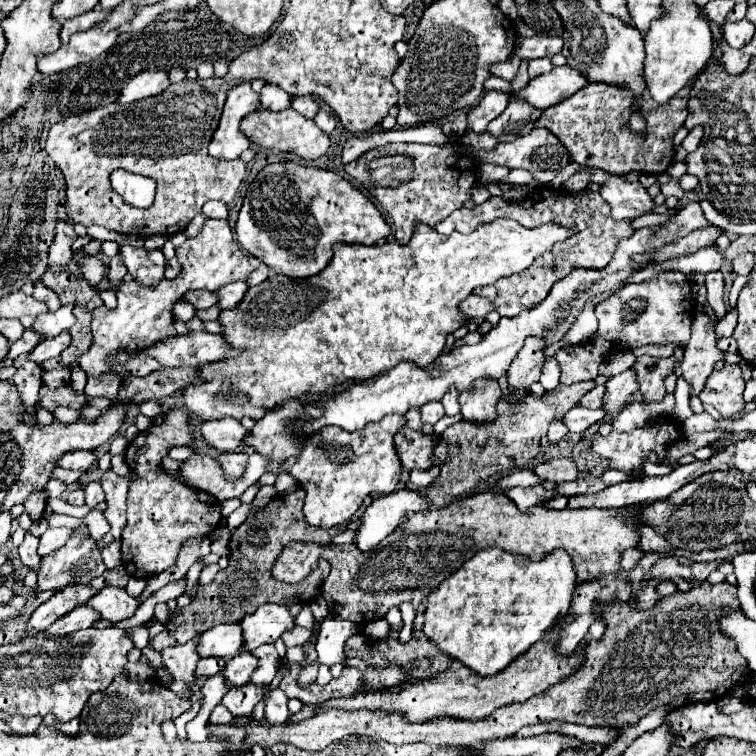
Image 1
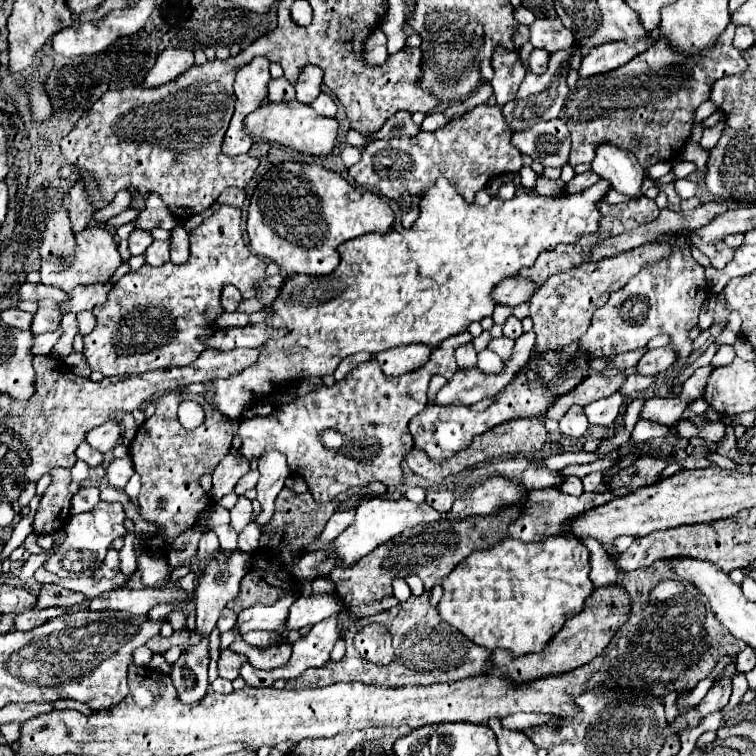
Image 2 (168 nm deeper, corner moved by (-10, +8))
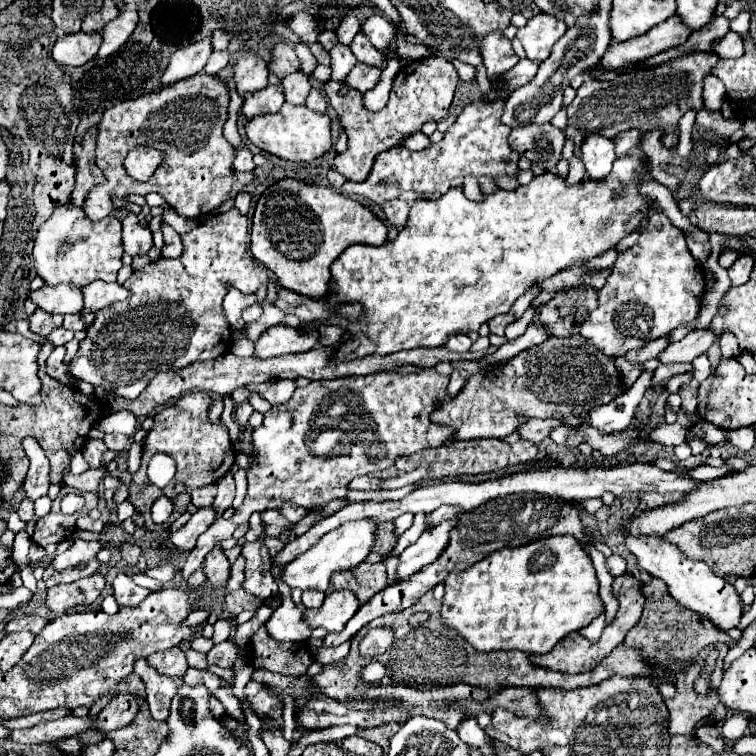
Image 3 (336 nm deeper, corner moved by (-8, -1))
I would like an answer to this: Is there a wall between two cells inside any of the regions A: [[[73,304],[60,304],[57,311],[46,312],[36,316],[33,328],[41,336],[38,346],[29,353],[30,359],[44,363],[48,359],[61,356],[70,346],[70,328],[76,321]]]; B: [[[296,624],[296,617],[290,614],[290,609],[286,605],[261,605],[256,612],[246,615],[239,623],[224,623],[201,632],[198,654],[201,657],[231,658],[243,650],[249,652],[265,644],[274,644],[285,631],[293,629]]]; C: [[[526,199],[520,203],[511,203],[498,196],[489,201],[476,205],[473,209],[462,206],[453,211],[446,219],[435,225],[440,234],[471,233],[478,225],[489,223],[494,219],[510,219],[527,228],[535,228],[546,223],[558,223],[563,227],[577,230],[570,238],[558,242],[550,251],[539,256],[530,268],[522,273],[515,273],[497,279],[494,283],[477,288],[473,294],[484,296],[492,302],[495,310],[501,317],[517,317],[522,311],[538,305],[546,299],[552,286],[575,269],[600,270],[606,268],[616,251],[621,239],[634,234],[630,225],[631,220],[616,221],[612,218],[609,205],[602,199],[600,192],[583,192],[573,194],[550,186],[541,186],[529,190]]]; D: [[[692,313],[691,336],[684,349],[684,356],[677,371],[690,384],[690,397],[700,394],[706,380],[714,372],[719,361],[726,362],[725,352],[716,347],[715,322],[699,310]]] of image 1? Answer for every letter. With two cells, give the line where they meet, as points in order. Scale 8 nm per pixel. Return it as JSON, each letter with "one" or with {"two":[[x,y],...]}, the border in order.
{"A":{"two":[[68,330],[63,330],[58,334],[41,340]]},"B":{"two":[[241,622],[242,636],[243,649]]},"C":"one","D":"one"}

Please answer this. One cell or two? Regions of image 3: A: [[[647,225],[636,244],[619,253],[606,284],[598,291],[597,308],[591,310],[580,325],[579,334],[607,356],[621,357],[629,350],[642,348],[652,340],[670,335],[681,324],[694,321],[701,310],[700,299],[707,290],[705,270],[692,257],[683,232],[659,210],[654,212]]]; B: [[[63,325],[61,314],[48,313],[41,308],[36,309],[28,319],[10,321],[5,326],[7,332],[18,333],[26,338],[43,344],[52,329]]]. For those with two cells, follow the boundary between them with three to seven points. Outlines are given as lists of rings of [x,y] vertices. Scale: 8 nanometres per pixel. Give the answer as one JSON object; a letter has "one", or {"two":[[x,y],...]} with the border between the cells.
{"A":"one","B":{"two":[[28,318],[29,328],[35,333],[46,337]]}}

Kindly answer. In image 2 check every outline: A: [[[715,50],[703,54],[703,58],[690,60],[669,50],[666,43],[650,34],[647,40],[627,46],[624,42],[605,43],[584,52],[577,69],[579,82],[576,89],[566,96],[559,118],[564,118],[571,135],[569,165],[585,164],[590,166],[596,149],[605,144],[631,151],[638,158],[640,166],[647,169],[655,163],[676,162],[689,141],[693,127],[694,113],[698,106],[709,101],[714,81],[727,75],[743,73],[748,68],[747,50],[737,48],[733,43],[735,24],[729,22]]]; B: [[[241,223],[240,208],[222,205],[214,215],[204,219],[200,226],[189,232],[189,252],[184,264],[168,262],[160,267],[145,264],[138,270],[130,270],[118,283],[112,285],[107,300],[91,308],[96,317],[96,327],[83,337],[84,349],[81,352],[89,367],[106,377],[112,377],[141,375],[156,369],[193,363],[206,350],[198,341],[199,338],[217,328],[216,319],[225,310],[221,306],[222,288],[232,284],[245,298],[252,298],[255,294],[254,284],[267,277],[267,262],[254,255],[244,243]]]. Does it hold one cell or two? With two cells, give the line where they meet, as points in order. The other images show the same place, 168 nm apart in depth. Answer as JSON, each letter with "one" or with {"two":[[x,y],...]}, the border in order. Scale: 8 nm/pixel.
{"A":{"two":[[655,40],[645,50],[640,51],[620,66],[583,78],[580,81]]},"B":"one"}

